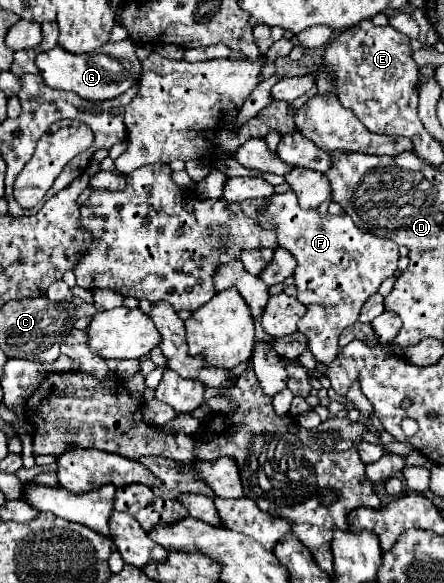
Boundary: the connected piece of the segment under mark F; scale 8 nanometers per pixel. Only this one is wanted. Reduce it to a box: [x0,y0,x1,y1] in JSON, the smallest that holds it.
[257,190,399,365]

